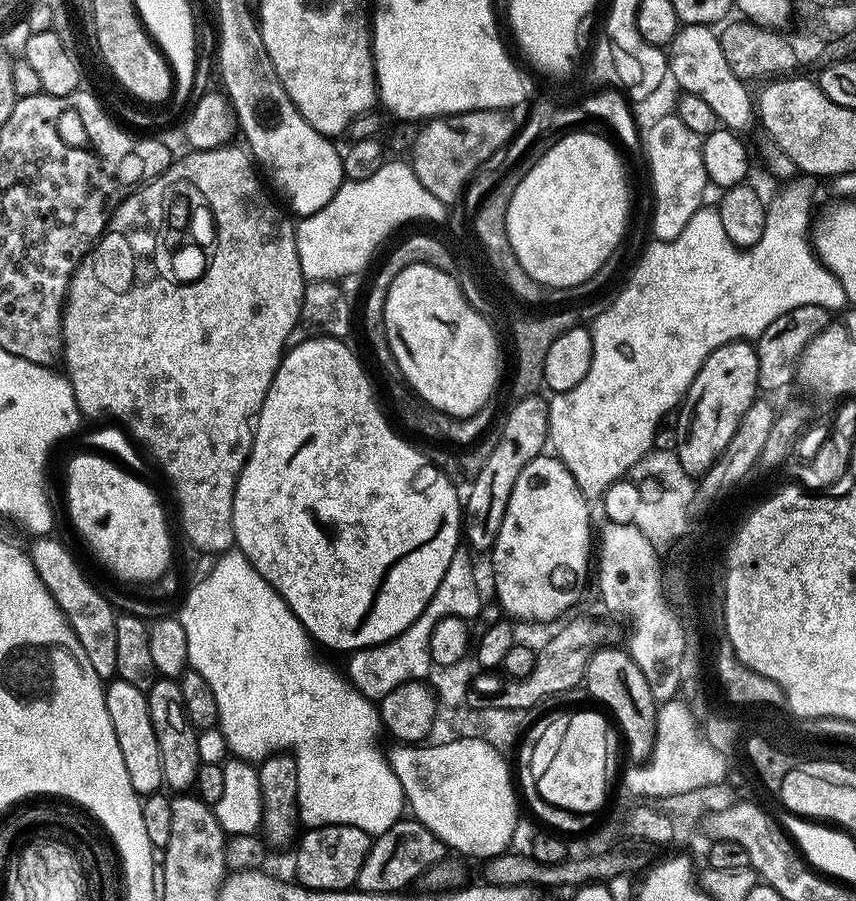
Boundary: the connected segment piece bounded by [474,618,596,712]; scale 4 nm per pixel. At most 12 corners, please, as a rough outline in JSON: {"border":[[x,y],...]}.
{"border":[[580,618],[553,633],[526,679],[507,681],[484,709],[530,708],[577,687],[594,650]]}

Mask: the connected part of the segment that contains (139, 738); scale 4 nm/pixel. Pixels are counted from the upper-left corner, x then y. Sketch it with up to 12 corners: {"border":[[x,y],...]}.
{"border":[[107,681],[106,711],[130,786],[141,798],[165,787],[147,695]]}

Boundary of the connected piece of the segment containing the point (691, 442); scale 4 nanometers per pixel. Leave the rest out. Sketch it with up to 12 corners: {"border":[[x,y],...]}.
{"border":[[742,340],[702,362],[674,421],[676,454],[703,474],[758,399]]}

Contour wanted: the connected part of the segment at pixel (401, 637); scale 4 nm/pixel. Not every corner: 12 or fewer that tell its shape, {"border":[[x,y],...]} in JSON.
{"border":[[430,605],[393,640],[347,657],[346,679],[373,702],[433,667]]}

